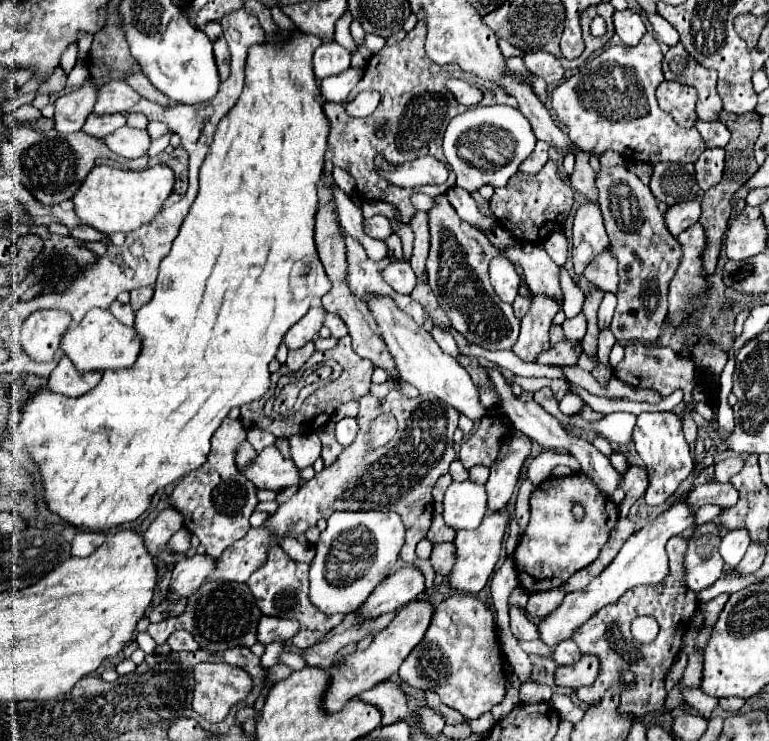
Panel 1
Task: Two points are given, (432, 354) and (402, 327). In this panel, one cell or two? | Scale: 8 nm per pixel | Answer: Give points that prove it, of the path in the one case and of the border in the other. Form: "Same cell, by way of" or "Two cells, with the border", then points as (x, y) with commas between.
Same cell, by way of (416, 343)

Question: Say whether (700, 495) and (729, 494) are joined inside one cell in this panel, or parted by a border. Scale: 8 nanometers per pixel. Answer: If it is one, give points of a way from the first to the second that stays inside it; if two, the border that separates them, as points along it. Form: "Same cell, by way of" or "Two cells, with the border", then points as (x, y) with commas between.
Same cell, by way of (717, 500)

